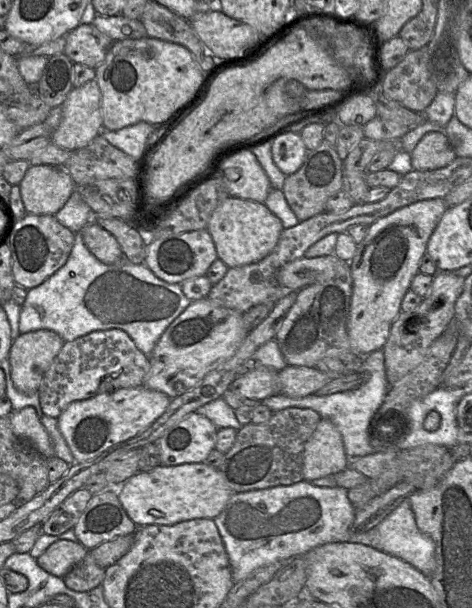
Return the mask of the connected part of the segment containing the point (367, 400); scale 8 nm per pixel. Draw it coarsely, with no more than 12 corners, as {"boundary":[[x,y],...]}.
{"boundary":[[383,350],[365,356],[364,382],[327,396],[262,400],[273,413],[312,409],[341,433],[349,458],[378,452],[372,421],[389,388]]}

